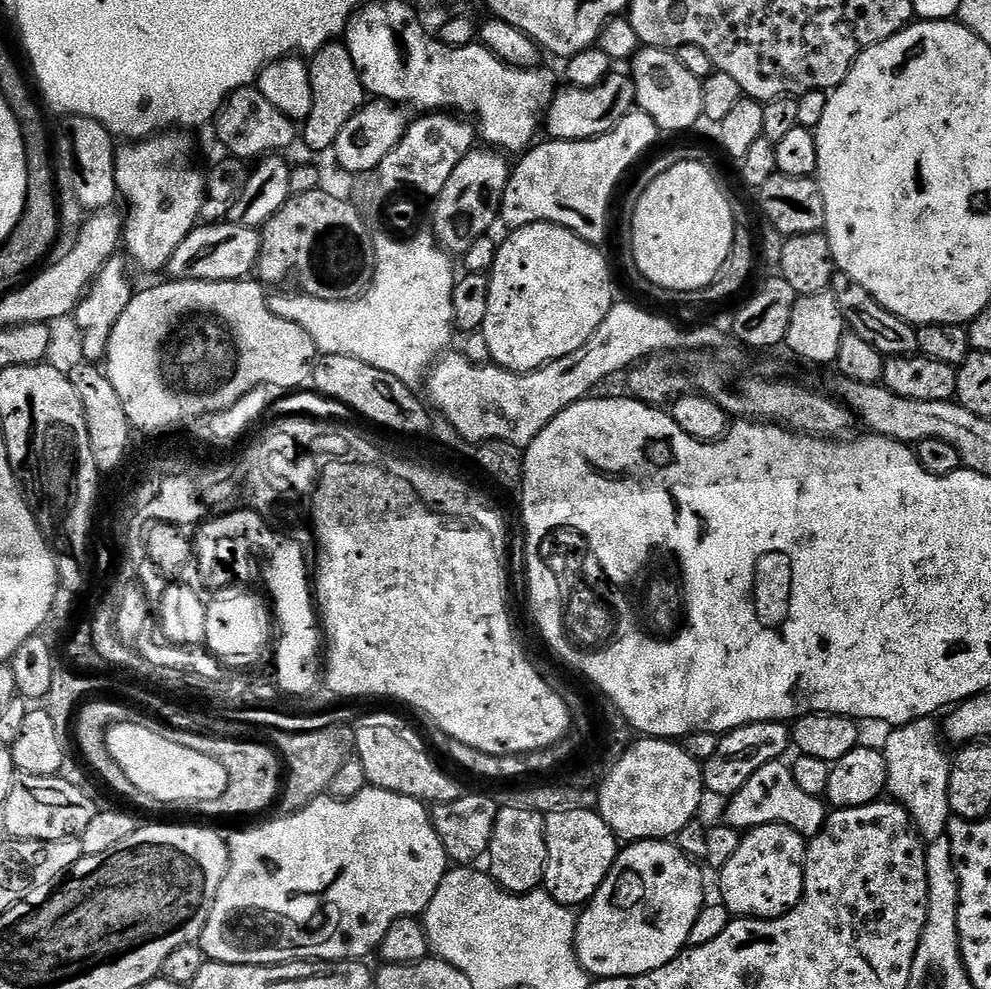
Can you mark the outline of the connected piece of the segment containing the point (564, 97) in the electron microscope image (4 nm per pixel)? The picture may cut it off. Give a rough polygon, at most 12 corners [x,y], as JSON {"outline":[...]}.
{"outline":[[627,75],[564,86],[542,124],[554,140],[604,136],[633,111]]}

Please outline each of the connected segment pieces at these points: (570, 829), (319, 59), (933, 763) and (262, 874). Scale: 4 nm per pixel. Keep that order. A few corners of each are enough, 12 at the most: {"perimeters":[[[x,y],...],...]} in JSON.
{"perimeters":[[[596,810],[544,817],[543,889],[583,906],[618,837]],[[342,42],[313,52],[314,106],[302,124],[310,151],[327,153],[365,105]],[[929,718],[882,743],[887,795],[925,842],[945,836],[950,756]],[[366,786],[227,837],[218,964],[363,961],[448,872]]]}

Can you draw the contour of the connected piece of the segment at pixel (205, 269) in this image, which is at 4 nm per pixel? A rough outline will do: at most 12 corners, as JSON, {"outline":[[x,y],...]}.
{"outline":[[192,229],[168,260],[173,280],[226,282],[253,275],[257,229]]}

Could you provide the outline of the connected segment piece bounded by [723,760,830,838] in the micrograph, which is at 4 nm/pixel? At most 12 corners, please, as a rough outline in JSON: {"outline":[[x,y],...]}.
{"outline":[[762,766],[723,819],[734,829],[785,824],[805,838],[830,815],[791,767]]}

